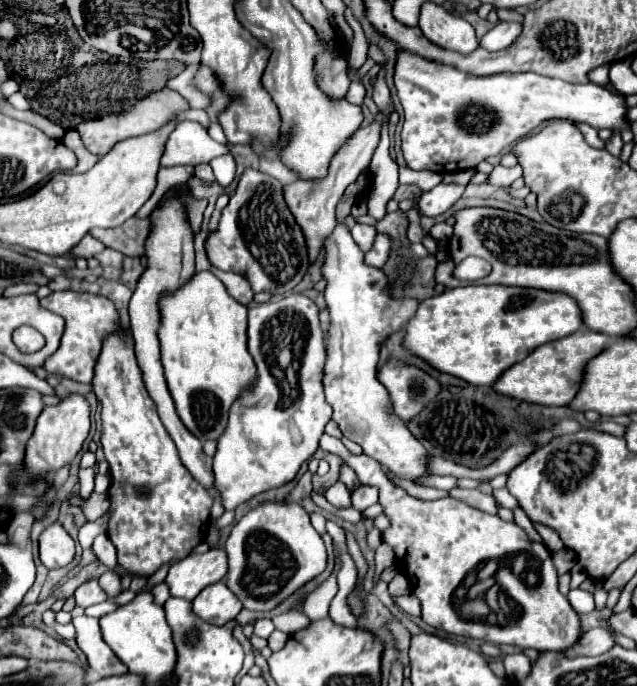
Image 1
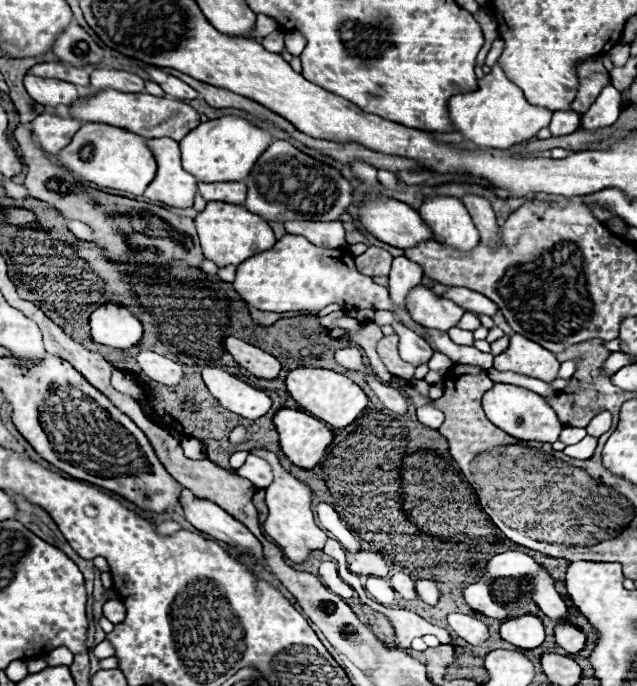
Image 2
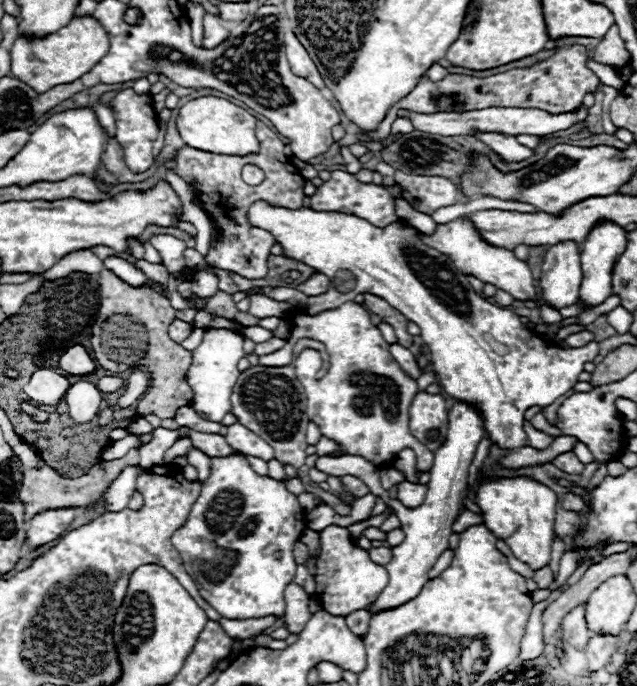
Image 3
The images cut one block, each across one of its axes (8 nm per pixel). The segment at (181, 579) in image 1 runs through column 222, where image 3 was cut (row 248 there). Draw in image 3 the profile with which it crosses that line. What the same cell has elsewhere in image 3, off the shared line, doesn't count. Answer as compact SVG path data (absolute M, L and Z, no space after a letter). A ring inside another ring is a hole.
M560 242L548 248L542 264L540 290L544 300L554 308L566 308L576 304L582 282L580 250L574 242Z

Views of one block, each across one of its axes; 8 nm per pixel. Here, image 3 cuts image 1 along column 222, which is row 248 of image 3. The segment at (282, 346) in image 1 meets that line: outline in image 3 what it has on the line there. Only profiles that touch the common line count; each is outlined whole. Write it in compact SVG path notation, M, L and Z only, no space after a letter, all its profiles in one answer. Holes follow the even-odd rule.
M462 216L448 224L438 224L434 234L430 234L430 236L420 234L420 238L428 246L434 246L438 252L452 258L454 266L458 266L458 270L462 270L462 274L474 276L484 284L490 282L490 284L498 286L500 290L506 290L508 294L512 294L516 300L532 300L538 294L530 268L522 260L518 260L512 250L486 244L486 240L478 234L476 226L472 226L468 216Z

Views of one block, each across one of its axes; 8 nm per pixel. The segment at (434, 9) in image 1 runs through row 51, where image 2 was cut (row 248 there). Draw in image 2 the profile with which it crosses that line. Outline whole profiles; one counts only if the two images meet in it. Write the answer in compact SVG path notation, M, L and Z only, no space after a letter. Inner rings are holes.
M450 196L428 198L418 210L436 242L468 252L478 244L478 230L464 204Z

